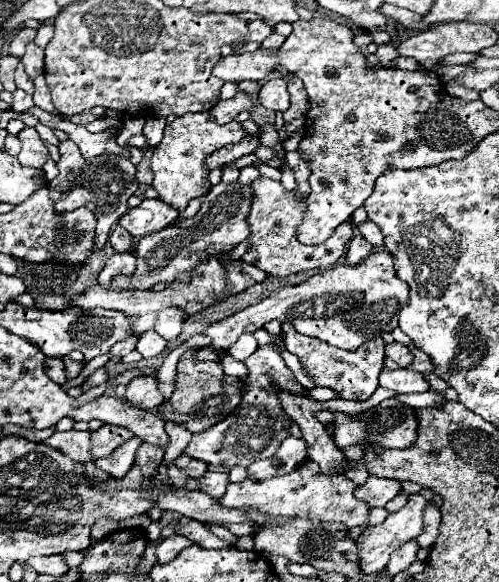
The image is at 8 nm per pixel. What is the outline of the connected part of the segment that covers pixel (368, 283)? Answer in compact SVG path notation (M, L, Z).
M383 250L383 252L373 252L369 258L363 260L363 264L357 264L357 266L341 264L341 266L329 268L317 276L311 276L307 282L301 282L297 286L281 288L279 292L273 292L267 300L261 300L259 304L253 304L221 322L209 324L203 334L207 334L213 340L213 346L227 350L229 346L233 346L237 342L237 338L241 334L251 334L251 332L263 328L263 324L267 324L271 320L279 320L279 322L291 322L301 334L315 336L337 348L357 350L365 340L375 338L381 332L391 332L397 326L399 312L407 304L407 300L409 300L409 286L407 286L407 282L399 280L399 276L395 276L393 256L387 250Z

